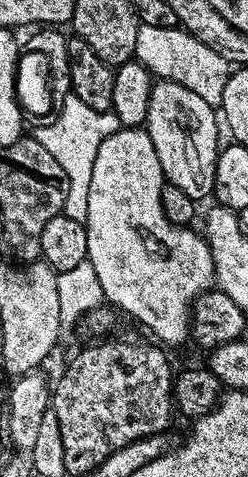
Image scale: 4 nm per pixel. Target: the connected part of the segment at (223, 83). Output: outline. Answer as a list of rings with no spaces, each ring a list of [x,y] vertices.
[[[138,25],[135,40],[135,58],[149,70],[151,75],[166,82],[178,82],[183,88],[191,88],[195,96],[207,100],[215,108],[220,107],[223,100],[223,88],[227,88],[227,80],[231,73],[231,63],[223,60],[207,44],[195,40],[185,30],[171,28],[151,28]]]

